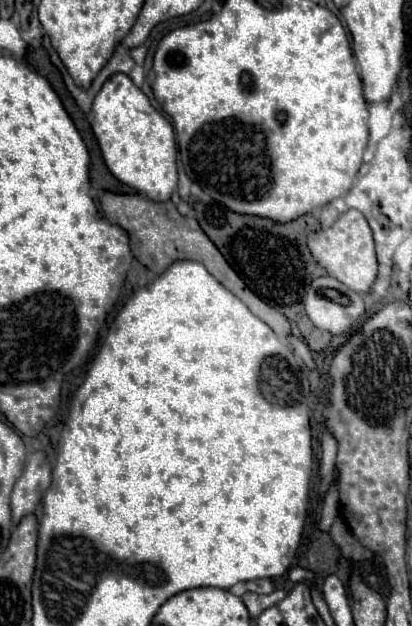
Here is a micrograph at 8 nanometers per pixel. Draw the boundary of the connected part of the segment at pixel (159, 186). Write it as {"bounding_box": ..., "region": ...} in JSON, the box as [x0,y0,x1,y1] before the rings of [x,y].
{"bounding_box":[92,74,178,200],"region":[[[112,74],[92,104],[92,130],[98,138],[108,170],[126,186],[156,200],[170,200],[178,184],[176,170],[176,140],[172,124],[150,104],[144,92],[130,80],[128,74]]]}

